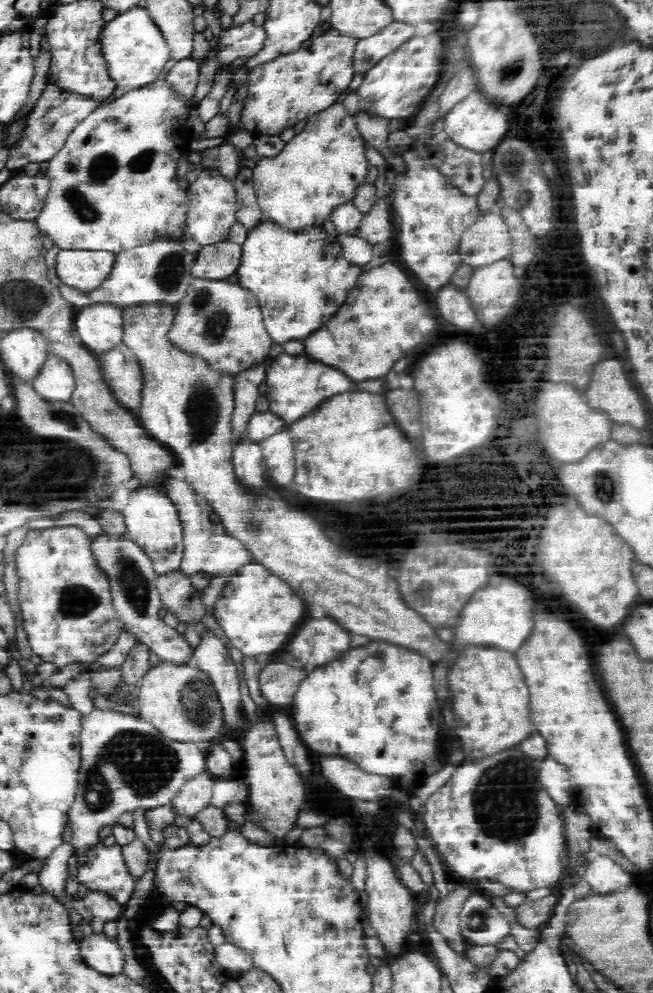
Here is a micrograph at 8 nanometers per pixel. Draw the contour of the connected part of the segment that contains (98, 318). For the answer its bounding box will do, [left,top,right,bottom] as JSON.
[74,304,123,355]

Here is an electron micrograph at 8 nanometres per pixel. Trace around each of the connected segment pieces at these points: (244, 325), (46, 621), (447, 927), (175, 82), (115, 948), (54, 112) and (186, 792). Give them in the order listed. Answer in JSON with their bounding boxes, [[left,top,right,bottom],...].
[[166,277,273,377],[15,524,124,670],[434,886,477,957],[165,58,200,108],[80,933,124,976],[6,79,104,170],[169,770,217,819]]

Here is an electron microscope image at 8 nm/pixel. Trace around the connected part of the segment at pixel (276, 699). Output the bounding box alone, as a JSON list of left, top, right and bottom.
[259,656,306,708]

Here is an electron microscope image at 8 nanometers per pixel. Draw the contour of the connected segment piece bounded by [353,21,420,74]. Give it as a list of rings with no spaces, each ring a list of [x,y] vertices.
[[[392,21],[376,34],[357,40],[353,55],[353,70],[355,73],[366,73],[384,56],[388,56],[407,42],[420,30],[412,23]]]

